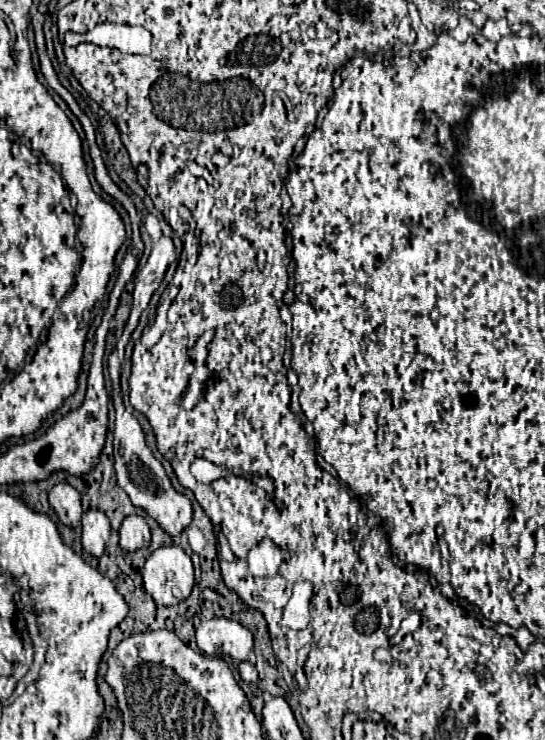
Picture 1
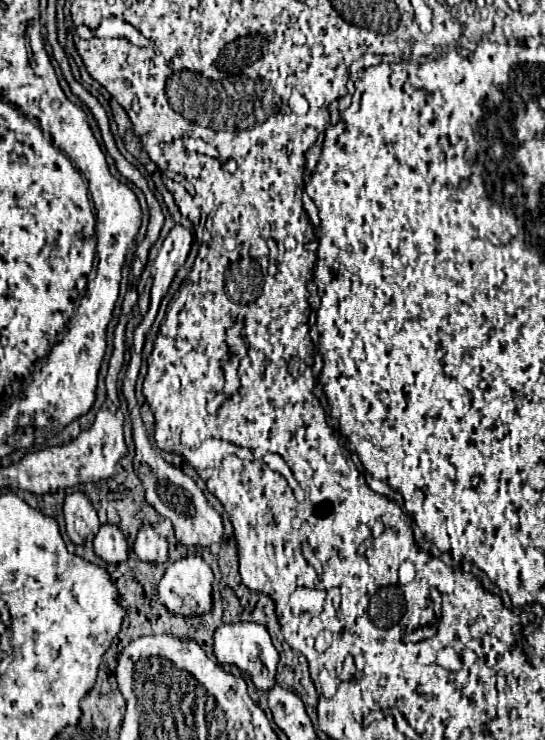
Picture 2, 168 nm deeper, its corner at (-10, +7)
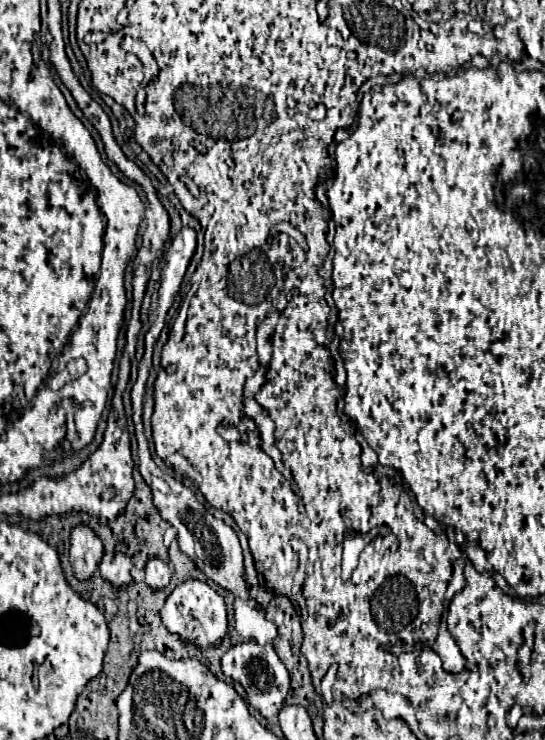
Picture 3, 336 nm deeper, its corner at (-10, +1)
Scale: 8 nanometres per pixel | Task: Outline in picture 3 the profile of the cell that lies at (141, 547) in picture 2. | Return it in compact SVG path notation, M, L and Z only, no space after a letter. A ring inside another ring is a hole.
M152 557L146 563L146 579L144 581L146 581L146 585L150 589L160 591L160 589L168 587L170 585L170 577L172 577L172 569L170 569L168 563L164 563L164 561L156 559L156 557Z

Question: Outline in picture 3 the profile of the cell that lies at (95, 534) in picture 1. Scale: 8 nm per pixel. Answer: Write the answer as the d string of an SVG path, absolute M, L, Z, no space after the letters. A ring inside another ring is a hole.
M106 553L102 563L100 563L100 577L114 587L126 587L132 583L132 561L126 555L116 555L116 553Z

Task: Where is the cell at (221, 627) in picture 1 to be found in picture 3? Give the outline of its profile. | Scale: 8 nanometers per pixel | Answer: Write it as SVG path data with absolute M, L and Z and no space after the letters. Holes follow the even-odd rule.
M248 641L248 643L238 643L230 647L230 651L222 657L222 671L226 677L230 677L232 681L238 681L246 689L248 703L256 711L260 711L262 717L272 717L280 713L290 689L290 675L272 645L262 647L256 641Z

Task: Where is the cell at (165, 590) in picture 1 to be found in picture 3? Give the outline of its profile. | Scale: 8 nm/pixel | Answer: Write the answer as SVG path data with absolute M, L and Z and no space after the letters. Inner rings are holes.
M188 579L186 583L178 585L170 597L166 599L164 609L160 611L162 615L162 623L164 627L178 635L184 643L192 643L198 649L206 649L206 647L216 647L224 635L228 633L228 611L226 611L226 603L224 599L204 581L196 581L196 579Z

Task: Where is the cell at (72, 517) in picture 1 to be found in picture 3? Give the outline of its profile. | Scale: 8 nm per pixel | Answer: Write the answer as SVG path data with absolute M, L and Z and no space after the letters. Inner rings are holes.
M78 525L72 531L72 545L70 545L70 563L74 569L76 579L88 581L100 567L102 561L102 541L96 537L96 533L86 527Z

